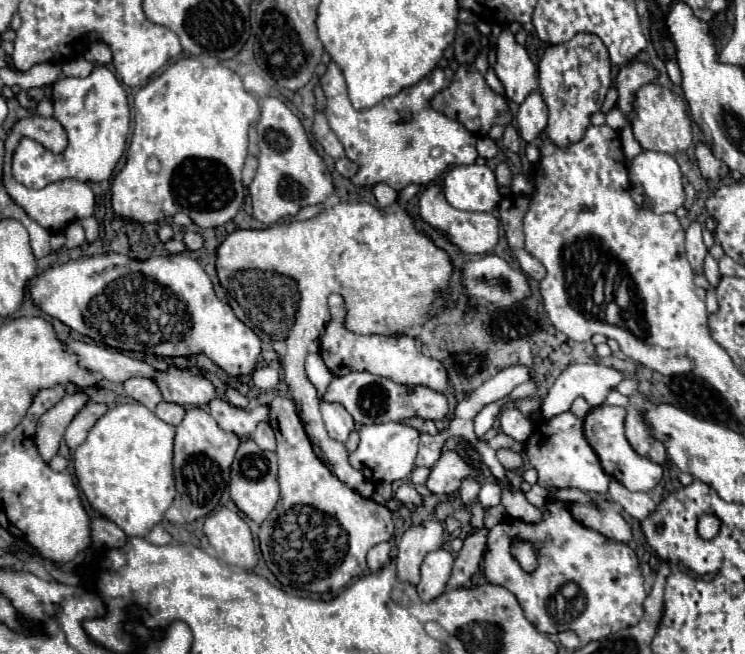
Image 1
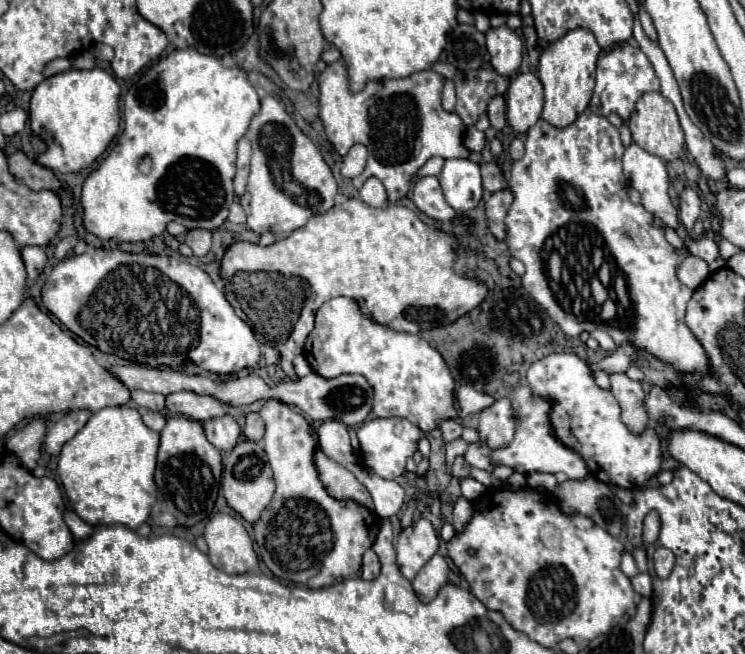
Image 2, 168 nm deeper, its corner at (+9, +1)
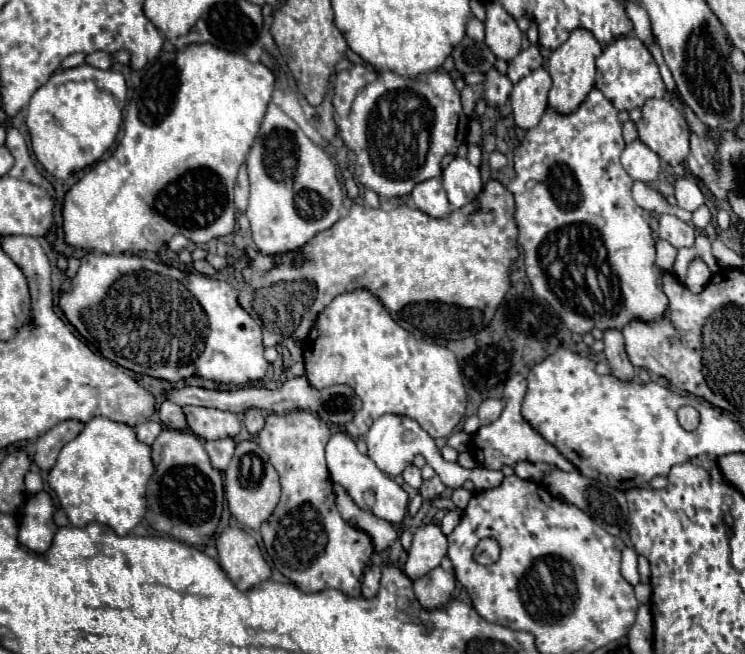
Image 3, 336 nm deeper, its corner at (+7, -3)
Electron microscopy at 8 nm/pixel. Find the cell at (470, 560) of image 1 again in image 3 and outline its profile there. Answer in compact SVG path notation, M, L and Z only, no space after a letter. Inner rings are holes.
M460 487L460 489L454 489L454 493L452 493L452 501L454 501L454 505L456 505L460 511L466 509L470 497L472 497L472 493L468 493L468 491L462 489L462 487Z

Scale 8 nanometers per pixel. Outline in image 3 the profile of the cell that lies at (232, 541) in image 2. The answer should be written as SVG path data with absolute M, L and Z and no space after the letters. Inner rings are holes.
M226 527L216 537L216 549L220 567L240 591L266 581L272 573L256 539L240 527Z

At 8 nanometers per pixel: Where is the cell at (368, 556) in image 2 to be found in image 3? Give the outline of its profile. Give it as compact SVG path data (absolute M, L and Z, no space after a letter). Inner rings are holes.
M372 563L362 579L362 595L374 597L378 593L378 587L380 587L380 567L376 563Z

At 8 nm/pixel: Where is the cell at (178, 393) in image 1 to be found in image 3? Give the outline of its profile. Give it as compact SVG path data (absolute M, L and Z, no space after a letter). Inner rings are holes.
M182 407L188 429L202 437L202 439L222 439L222 437L234 437L240 431L240 419L234 413L210 409L210 407Z

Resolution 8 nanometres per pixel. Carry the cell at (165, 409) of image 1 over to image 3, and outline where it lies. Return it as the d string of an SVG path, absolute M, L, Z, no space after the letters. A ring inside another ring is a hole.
M144 421L144 423L136 425L138 439L144 441L144 443L148 443L148 445L152 445L152 441L160 435L160 431L162 431L162 425L158 421Z

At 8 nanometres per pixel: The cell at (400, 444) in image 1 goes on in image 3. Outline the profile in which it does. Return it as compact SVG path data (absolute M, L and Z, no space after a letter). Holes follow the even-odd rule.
M382 415L380 419L376 419L372 423L372 427L366 433L366 445L368 445L368 457L378 465L378 469L382 469L386 475L400 475L416 455L424 455L428 465L440 475L442 483L446 487L460 487L466 479L470 479L478 491L482 489L492 489L496 485L500 485L500 481L504 479L502 471L492 471L492 469L484 469L484 467L474 467L474 469L464 469L458 463L446 463L442 459L442 455L436 449L434 439L410 417L402 417L402 415Z

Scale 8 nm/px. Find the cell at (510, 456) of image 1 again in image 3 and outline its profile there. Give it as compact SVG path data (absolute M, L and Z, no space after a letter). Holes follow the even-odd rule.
M488 399L480 405L478 409L478 419L480 419L480 427L482 425L490 425L492 421L496 421L496 417L500 417L502 413L502 401L500 399Z

